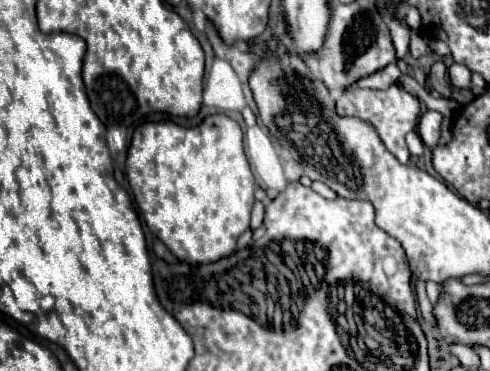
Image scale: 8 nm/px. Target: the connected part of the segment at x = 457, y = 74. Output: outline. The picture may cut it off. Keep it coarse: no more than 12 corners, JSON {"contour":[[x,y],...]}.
{"contour":[[453,63],[447,69],[453,87],[467,89],[471,71]]}

